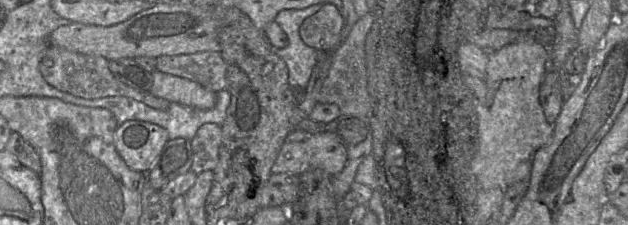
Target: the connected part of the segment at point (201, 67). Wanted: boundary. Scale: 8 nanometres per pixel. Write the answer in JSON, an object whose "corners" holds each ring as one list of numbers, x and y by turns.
{"corners":[[218,51,159,56,156,70,186,78,215,93,227,85,227,65]]}

